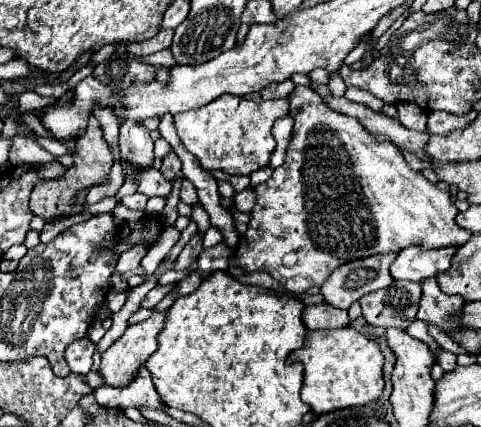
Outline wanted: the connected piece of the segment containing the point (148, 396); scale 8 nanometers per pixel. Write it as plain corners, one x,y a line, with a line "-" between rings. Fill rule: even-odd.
142,365
136,379
128,387
102,385
94,389
94,397
104,407
118,407
118,409
146,407
154,411
166,411
168,409
166,403
162,403
162,397
158,395
158,391
154,391
152,385
154,383
150,379
150,371
146,371
146,367

